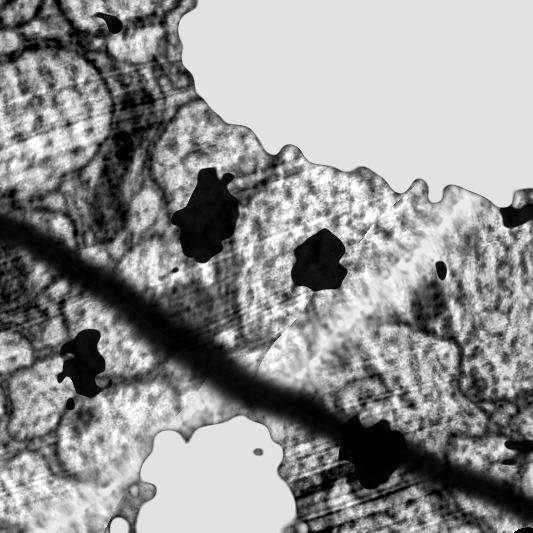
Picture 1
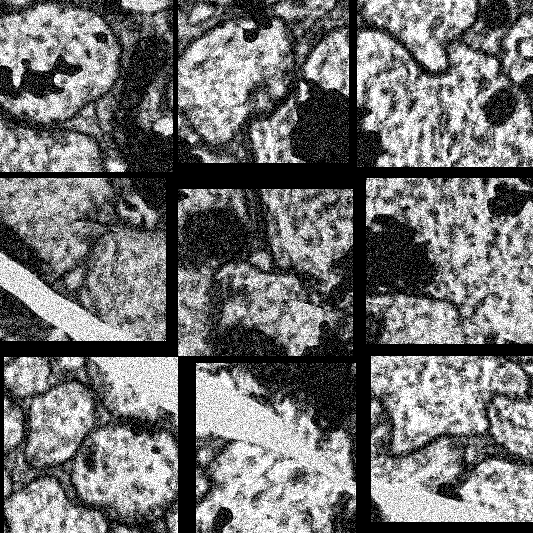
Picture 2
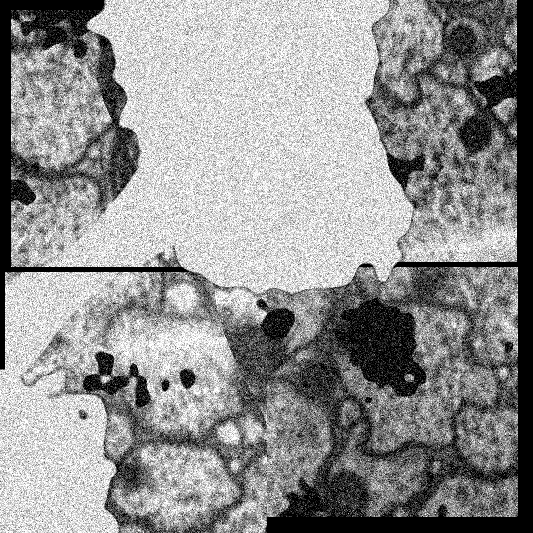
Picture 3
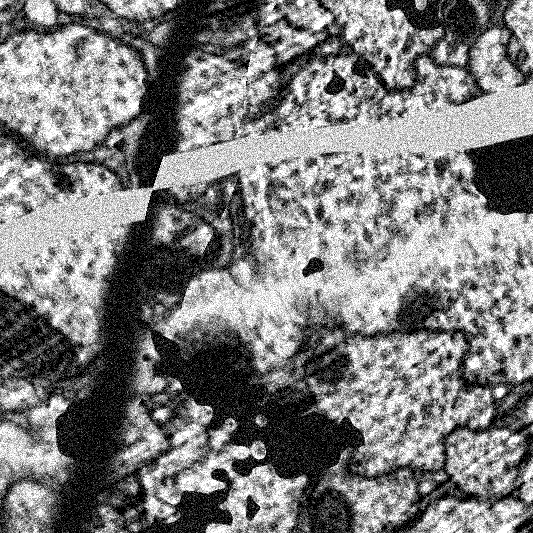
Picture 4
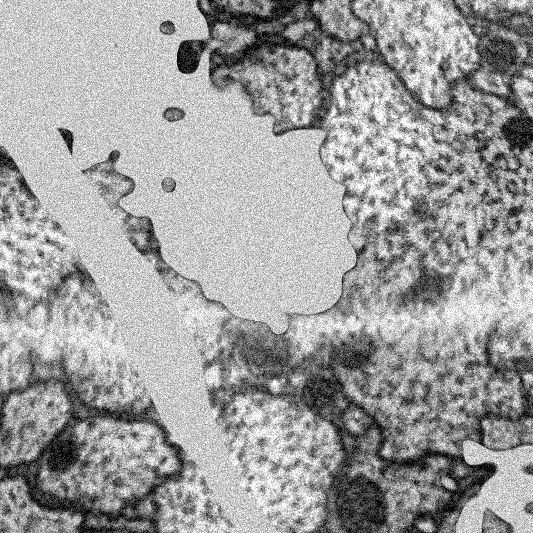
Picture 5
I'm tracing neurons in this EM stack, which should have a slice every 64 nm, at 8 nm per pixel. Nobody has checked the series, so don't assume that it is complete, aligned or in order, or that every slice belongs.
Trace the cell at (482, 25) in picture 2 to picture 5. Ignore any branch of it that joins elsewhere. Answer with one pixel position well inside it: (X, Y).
(502, 52)

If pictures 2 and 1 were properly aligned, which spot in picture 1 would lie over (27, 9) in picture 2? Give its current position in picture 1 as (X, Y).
(19, 59)

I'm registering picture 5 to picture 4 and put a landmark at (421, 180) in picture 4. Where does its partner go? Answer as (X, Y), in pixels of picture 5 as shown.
(462, 159)

